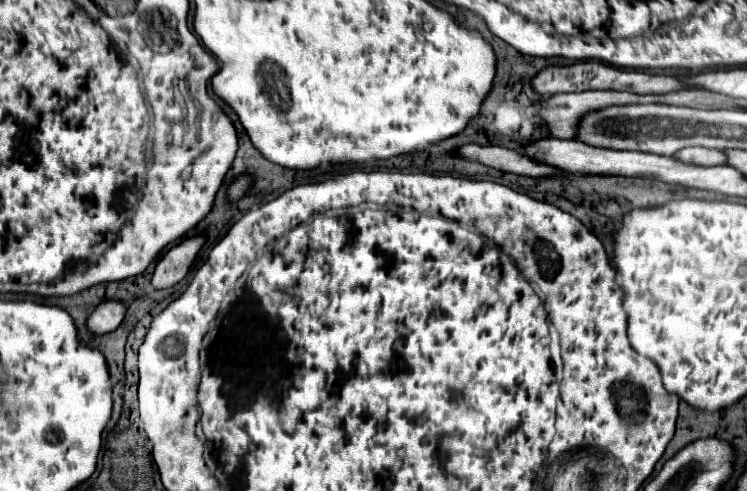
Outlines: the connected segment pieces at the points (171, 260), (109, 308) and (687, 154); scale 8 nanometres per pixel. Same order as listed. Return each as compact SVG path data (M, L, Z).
M196 236L196 238L186 238L178 246L170 248L156 264L156 270L150 282L152 288L162 290L162 288L172 288L174 284L178 284L188 274L202 244L204 244L204 238Z
M104 300L102 304L96 306L96 310L88 316L86 320L86 328L92 332L92 334L108 334L108 332L114 332L122 318L124 318L124 312L126 312L126 304L124 302L118 302L118 300Z
M684 148L674 154L682 162L692 162L698 166L720 166L726 162L726 152L722 150L708 150L708 148Z

